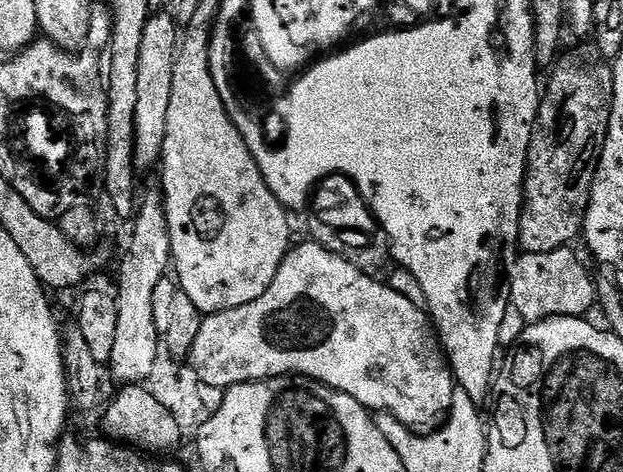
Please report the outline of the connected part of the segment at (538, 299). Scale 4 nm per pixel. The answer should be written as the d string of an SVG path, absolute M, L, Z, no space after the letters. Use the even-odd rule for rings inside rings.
M572 246L560 247L551 253L531 253L526 251L518 254L509 269L509 298L512 308L525 318L526 324L538 323L551 317L563 317L564 315L588 316L589 310L594 310L597 298L597 284L594 276L589 275L587 268L581 264L579 256L573 252Z

